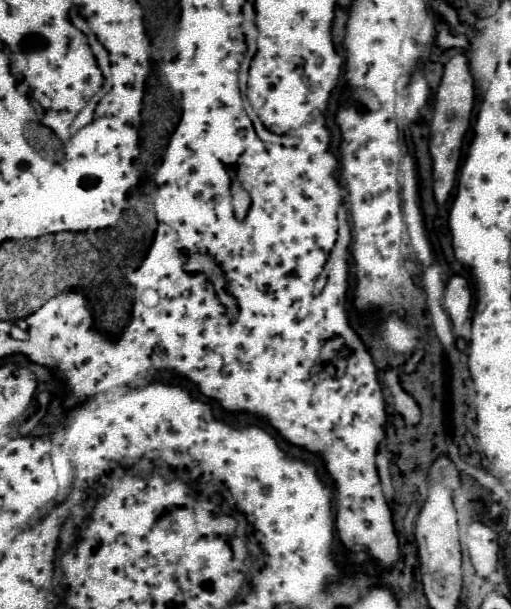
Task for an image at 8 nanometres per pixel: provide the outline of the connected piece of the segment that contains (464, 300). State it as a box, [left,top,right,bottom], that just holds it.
[443,275,471,327]

